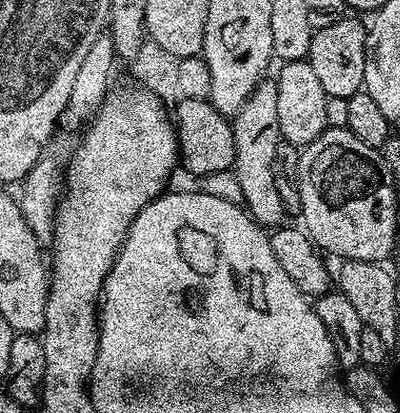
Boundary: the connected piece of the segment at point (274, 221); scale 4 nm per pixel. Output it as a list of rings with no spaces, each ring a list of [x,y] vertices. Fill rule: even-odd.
[[[259,82],[248,101],[244,101],[244,105],[232,117],[236,141],[236,157],[232,170],[240,183],[242,203],[250,216],[264,229],[277,229],[283,226],[287,218],[286,206],[284,201],[280,201],[280,193],[274,180],[276,145],[284,140],[280,133],[280,113],[276,109],[276,82],[266,82]]]

